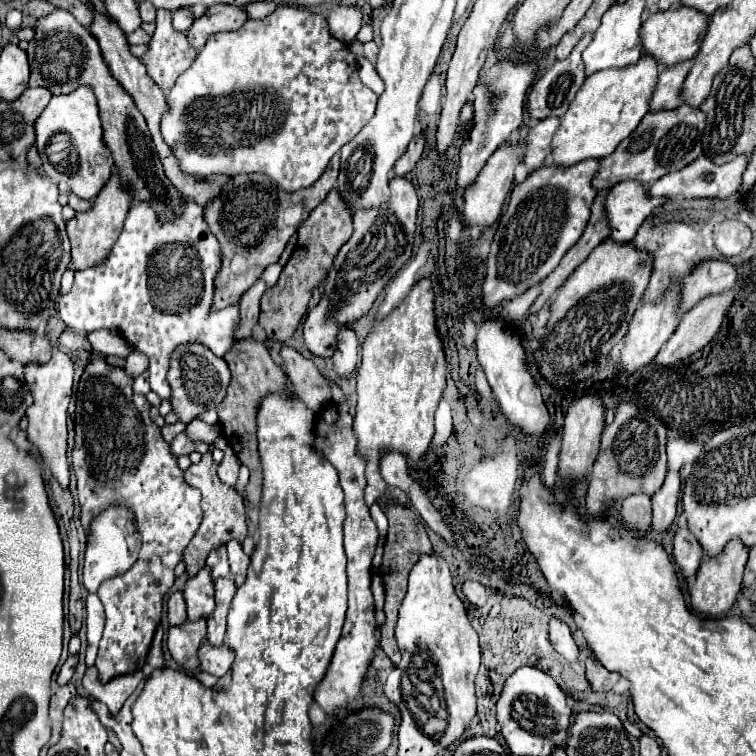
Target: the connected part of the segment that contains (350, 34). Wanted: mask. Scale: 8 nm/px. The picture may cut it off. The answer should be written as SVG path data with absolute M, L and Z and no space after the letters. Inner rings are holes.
M338 4L336 8L332 8L332 12L328 12L326 20L330 24L332 36L342 40L344 44L350 44L350 40L356 38L356 34L360 32L360 28L364 24L362 12L356 6L346 8L346 4Z

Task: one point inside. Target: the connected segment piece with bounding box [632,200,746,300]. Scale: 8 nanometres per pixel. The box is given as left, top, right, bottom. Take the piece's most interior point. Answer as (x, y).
(679, 234)

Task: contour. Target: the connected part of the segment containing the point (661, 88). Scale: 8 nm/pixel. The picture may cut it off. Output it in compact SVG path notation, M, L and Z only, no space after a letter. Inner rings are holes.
M694 58L688 62L680 62L680 64L666 66L660 70L658 88L652 96L650 110L672 110L682 104L680 92L682 92L682 84L684 84L692 64L694 64Z

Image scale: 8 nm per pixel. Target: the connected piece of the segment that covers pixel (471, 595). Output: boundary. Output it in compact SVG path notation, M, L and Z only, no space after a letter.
M466 580L464 586L462 586L462 592L472 606L484 606L486 600L488 600L486 588L480 582L474 582L474 580Z

